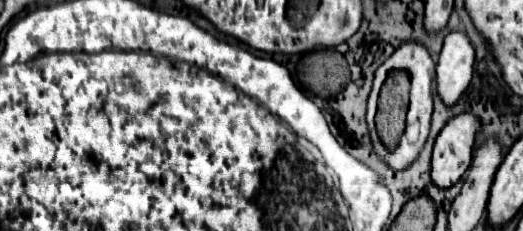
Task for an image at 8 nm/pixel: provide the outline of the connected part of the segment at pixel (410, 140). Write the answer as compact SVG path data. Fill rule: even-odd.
M406 40L402 42L400 48L396 48L396 52L376 70L376 76L374 76L374 86L372 86L372 92L370 92L370 98L368 98L368 128L370 128L370 134L374 136L374 130L376 130L376 124L374 124L374 116L376 116L376 102L378 102L378 92L380 92L380 86L384 84L386 76L390 70L394 68L404 68L410 72L410 80L412 80L412 88L410 88L410 108L408 108L408 118L406 118L406 127L404 134L400 136L400 142L394 146L394 148L386 148L382 142L374 142L376 146L376 152L378 156L386 156L386 164L392 168L392 170L404 170L410 166L410 162L420 154L420 148L424 146L424 140L428 138L428 132L430 132L430 116L432 116L432 108L434 108L434 100L432 100L432 80L436 76L436 62L430 54L430 50L426 46L422 46L420 42L416 40Z

